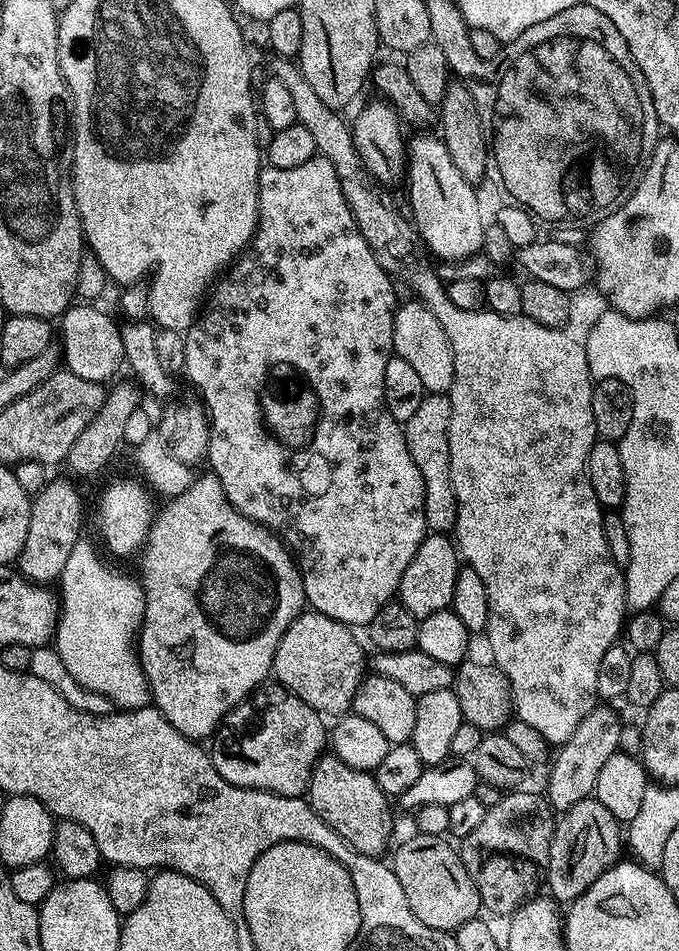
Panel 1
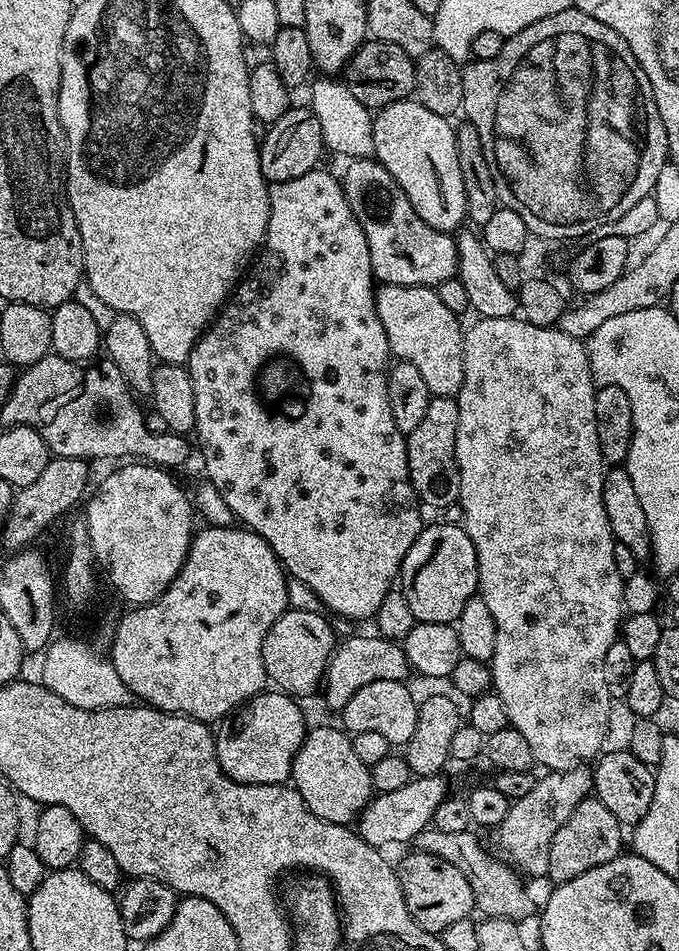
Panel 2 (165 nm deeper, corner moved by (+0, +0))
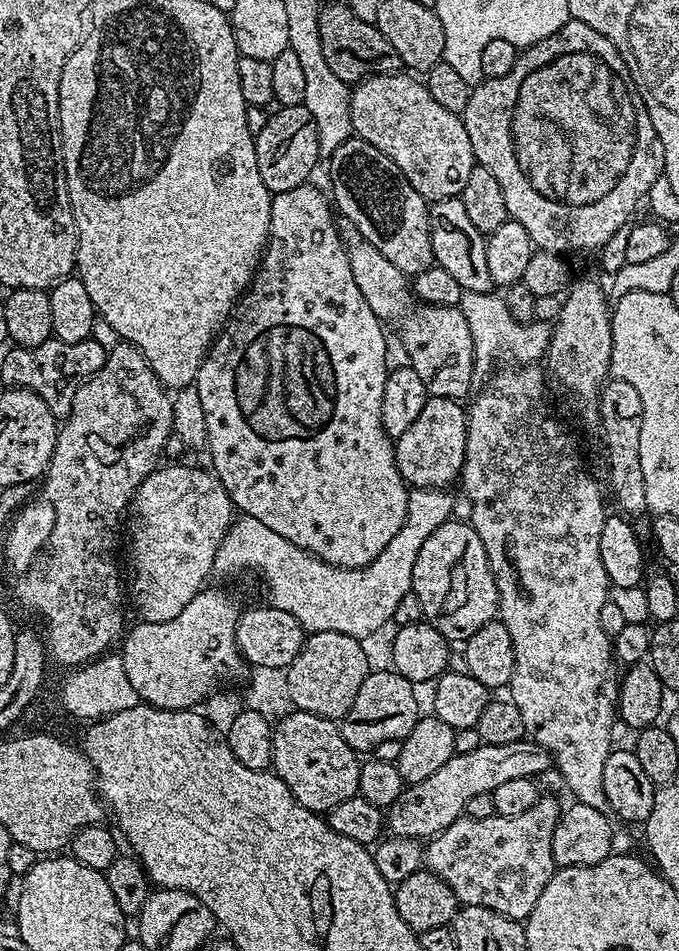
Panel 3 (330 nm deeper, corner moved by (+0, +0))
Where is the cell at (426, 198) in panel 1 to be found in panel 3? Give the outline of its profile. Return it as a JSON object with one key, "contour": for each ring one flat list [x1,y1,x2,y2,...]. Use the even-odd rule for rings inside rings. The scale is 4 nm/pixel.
{"contour":[[391,72,390,74,382,74,381,76,368,76,365,80,361,80,359,84,351,89,350,118,352,119,352,130,359,139,370,142,370,146,378,146,378,150,382,150,382,154,386,154,386,158,390,158,394,162,394,166,398,166,398,170,402,170,402,174,408,179,410,186,414,186,414,190,418,190,418,194,423,196,425,200,429,202,450,200,461,195,463,188,470,179,472,168,477,165,476,155,470,146,470,134,466,134,466,126,464,125,463,119,457,113,446,110,439,102,434,102,427,83,420,81,419,84,415,79,419,80,412,74]]}

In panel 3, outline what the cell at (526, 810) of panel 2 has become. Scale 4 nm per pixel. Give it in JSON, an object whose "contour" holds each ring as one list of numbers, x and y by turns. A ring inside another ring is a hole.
{"contour":[[541,795,530,810,518,814,514,818,491,816,490,818,470,818,463,815,446,826,438,835,427,841,424,850,424,864,427,871,434,873,450,890,454,890,457,901,464,906,482,906,486,910,494,910,511,920,527,921,530,910,534,910,534,902,546,890,546,882,556,873,554,862,554,826,558,826,558,818,562,804,555,795]]}

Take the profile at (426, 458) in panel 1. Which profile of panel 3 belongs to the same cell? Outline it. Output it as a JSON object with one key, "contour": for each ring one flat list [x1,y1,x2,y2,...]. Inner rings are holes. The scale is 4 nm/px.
{"contour":[[429,396,426,406,418,413,406,430,406,434,395,437,396,465,404,483,412,488,447,489,461,479,466,458,468,437,468,414,459,400]]}

